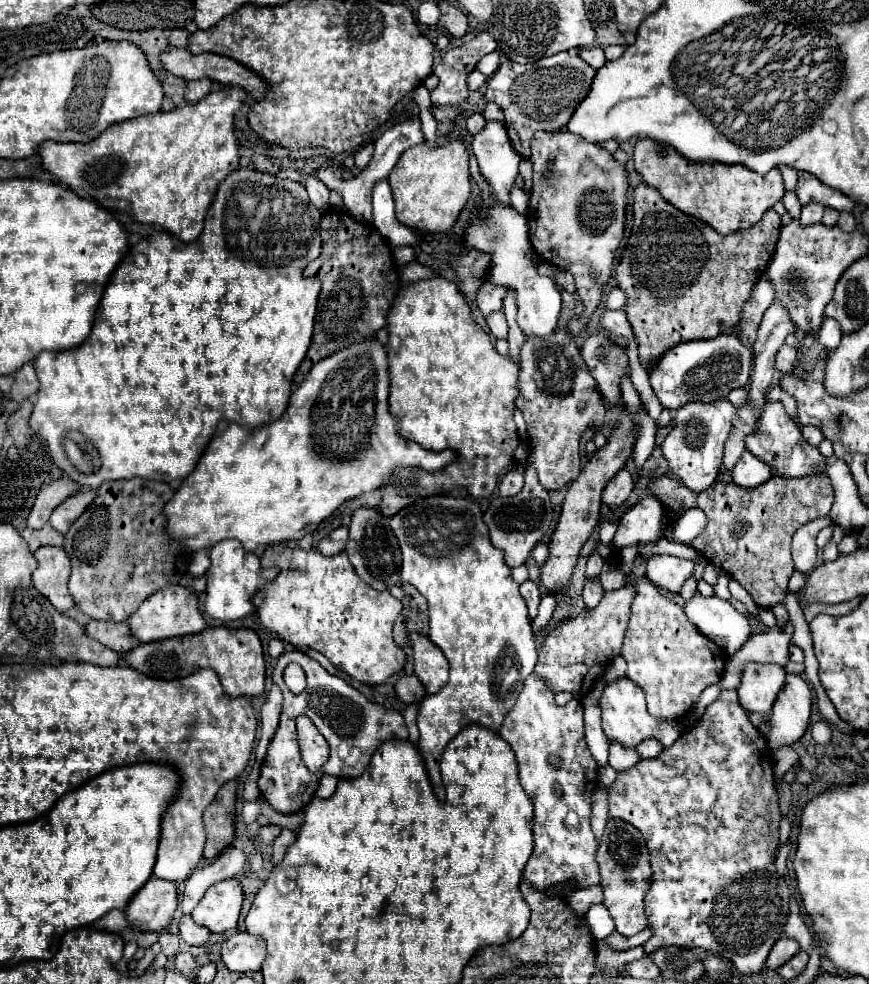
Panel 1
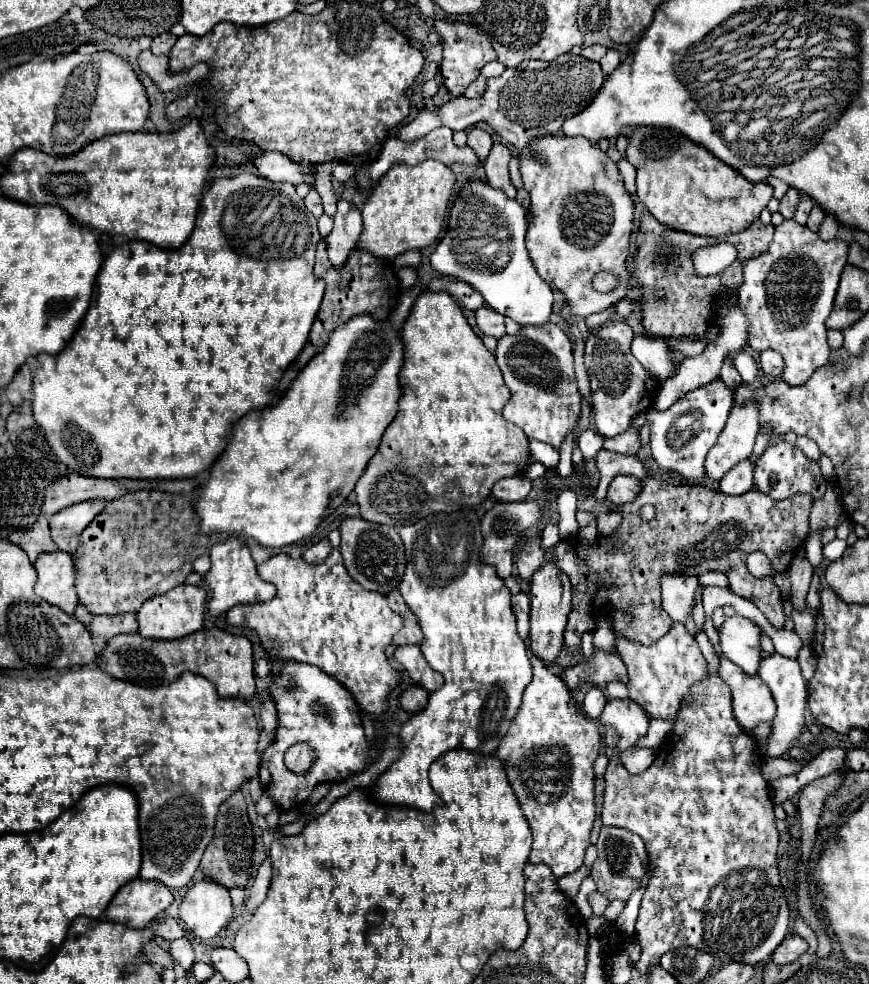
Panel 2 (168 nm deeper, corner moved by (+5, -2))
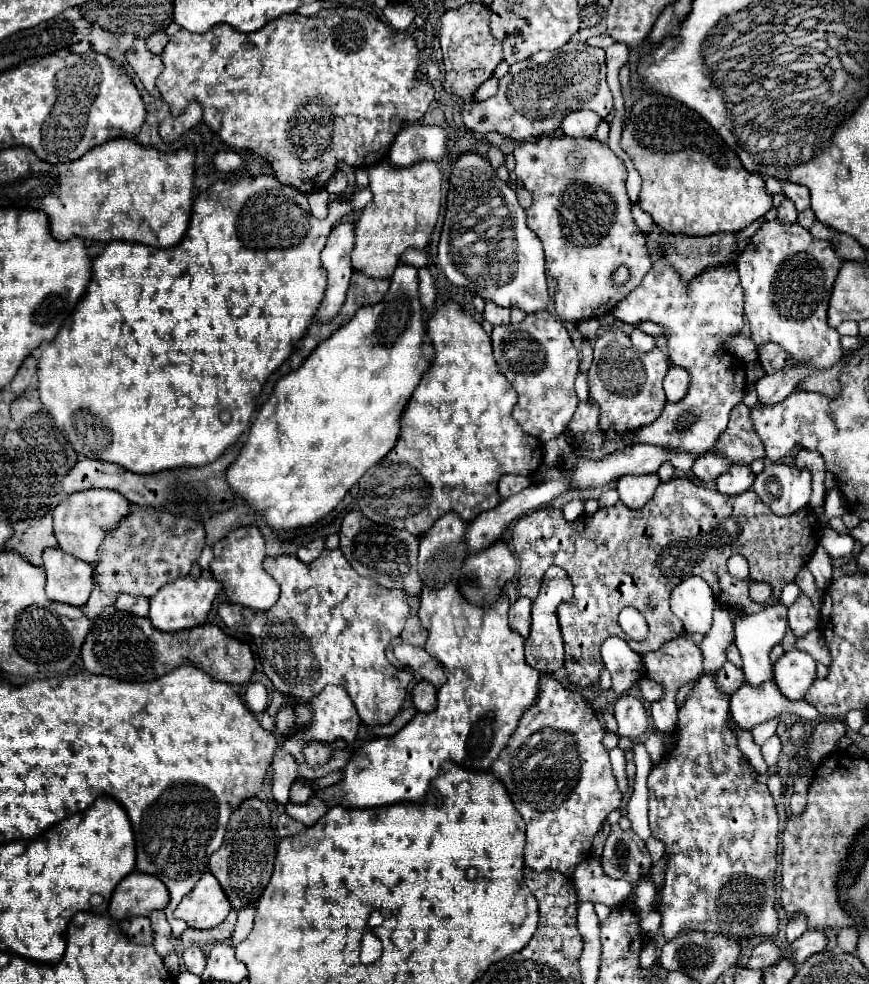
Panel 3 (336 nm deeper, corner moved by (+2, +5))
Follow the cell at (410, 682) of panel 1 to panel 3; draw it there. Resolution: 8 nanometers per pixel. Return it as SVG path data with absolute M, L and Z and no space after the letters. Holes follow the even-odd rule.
M427 681L417 683L415 689L413 689L413 703L423 713L433 711L435 705L437 705L437 689Z

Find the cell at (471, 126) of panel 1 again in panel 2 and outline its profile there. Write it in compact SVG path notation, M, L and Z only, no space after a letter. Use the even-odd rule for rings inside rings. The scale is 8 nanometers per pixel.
M474 126L468 130L468 146L476 148L476 152L480 152L480 158L486 158L492 148L492 138L486 130Z

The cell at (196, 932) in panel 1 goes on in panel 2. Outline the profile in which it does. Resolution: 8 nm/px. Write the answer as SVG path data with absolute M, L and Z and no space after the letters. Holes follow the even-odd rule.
M164 918L158 926L158 936L166 938L166 940L176 940L176 938L186 938L186 928L174 920L174 918Z

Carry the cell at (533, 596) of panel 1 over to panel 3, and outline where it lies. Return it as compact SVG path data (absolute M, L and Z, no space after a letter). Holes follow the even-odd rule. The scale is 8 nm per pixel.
M519 597L509 609L509 625L517 631L523 639L527 639L531 629L531 601L527 597Z

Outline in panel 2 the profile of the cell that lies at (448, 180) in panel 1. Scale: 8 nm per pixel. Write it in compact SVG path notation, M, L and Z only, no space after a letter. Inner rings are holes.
M428 158L416 166L408 166L402 162L394 164L372 188L362 208L364 230L358 248L364 248L374 256L392 260L406 250L430 246L442 232L454 184L454 172L450 170L450 166L438 160Z

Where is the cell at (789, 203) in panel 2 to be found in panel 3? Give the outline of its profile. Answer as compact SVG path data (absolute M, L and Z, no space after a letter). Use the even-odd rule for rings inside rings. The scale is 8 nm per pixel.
M783 199L783 203L777 207L777 221L791 225L797 221L797 209L789 199Z

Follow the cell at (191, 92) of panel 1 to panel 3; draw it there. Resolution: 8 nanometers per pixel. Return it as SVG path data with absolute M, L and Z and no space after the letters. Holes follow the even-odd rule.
M193 101L191 107L187 107L187 111L185 111L183 115L175 117L175 115L169 113L169 115L165 117L165 121L161 123L161 127L159 127L159 135L161 135L161 139L163 139L165 143L173 143L173 141L177 141L183 133L187 133L189 129L193 129L199 121L201 121L201 107Z

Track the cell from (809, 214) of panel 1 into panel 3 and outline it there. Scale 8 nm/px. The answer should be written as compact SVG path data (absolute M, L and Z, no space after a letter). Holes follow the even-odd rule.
M785 181L783 183L783 195L793 201L793 205L795 205L797 211L805 211L809 207L809 199L811 197L809 197L809 189L807 187L801 187L797 183Z

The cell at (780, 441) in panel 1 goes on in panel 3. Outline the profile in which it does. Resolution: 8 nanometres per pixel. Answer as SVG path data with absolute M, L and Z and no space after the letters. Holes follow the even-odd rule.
M771 463L755 477L753 491L773 513L779 513L781 517L793 515L797 509L809 505L811 473L785 463Z

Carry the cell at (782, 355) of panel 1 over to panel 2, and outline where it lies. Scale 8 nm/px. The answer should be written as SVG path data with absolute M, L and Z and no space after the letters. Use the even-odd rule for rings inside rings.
M766 350L760 354L760 366L772 378L782 376L782 356L778 356L778 352L774 350Z

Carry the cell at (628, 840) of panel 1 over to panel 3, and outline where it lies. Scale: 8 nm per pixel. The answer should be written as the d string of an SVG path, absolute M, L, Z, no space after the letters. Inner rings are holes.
M611 825L601 863L609 877L625 879L629 883L637 883L641 877L647 877L651 869L651 857L641 837L631 829L623 831L619 825Z

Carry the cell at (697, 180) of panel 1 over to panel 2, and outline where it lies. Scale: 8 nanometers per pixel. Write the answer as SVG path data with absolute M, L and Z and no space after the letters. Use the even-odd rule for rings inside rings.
M636 128L626 148L626 158L636 168L636 194L662 224L698 236L726 236L746 230L772 198L768 182L748 182L738 170L718 160L706 148L678 132L662 128Z

